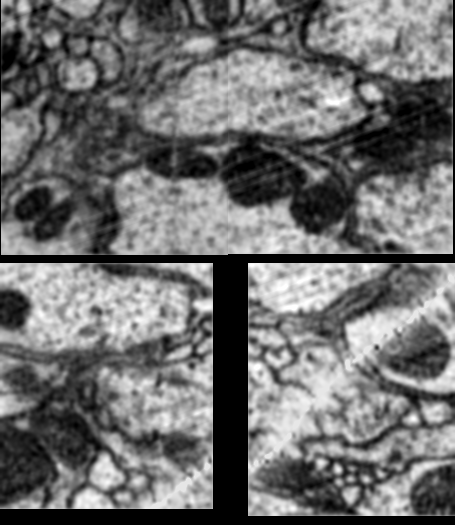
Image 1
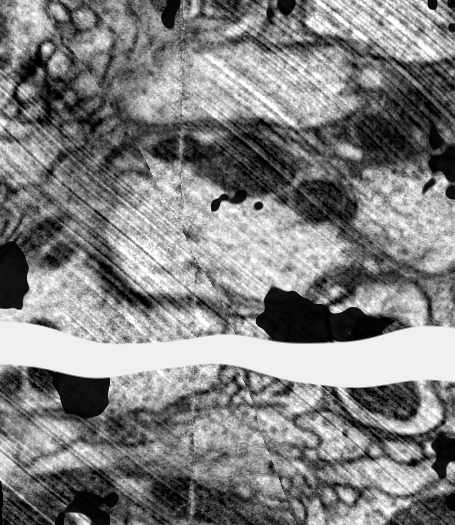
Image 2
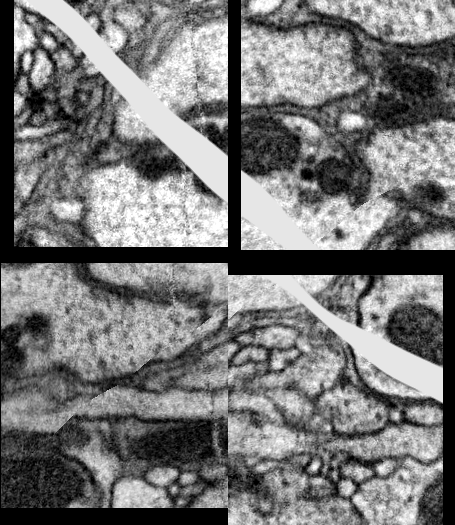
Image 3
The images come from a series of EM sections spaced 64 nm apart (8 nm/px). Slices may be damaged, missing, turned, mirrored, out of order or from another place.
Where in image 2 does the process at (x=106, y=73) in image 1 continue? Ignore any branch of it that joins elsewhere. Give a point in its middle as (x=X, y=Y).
(x=123, y=27)

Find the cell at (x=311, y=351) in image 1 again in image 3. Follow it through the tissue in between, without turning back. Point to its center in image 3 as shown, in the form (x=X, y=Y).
(x=322, y=371)

